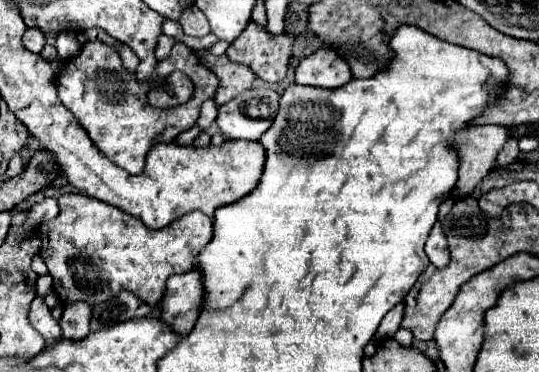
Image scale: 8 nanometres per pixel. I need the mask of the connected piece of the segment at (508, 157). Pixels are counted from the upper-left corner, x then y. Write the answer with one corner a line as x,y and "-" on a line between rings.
510,136
510,138
506,140
506,146
502,148
502,152
498,152
498,158
496,158
494,168
502,168
502,166
508,166
508,164
516,162
516,160
518,160
518,154
520,154
520,150
518,150
518,140
516,140
514,136

